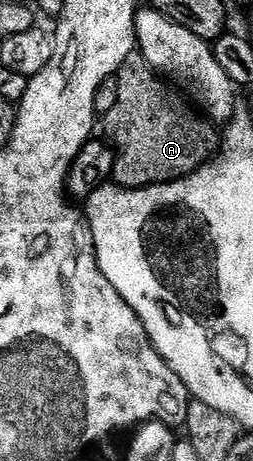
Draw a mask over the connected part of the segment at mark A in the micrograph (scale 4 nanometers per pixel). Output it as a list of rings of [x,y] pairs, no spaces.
[[[134,51],[115,74],[117,80],[118,98],[115,105],[103,114],[105,129],[109,132],[115,146],[115,160],[112,169],[112,180],[123,189],[146,189],[148,185],[166,185],[169,181],[177,181],[180,177],[188,177],[195,169],[210,160],[209,145],[201,134],[195,118],[189,114],[189,109],[173,97],[173,93],[164,85],[162,78],[155,73],[141,57],[140,52]]]

